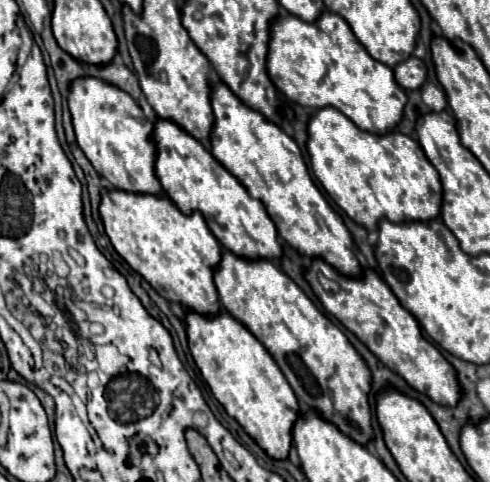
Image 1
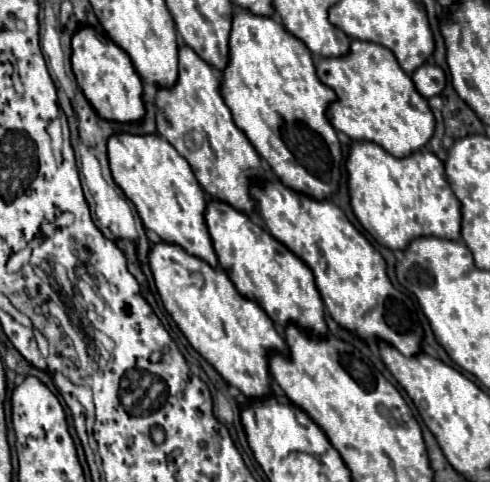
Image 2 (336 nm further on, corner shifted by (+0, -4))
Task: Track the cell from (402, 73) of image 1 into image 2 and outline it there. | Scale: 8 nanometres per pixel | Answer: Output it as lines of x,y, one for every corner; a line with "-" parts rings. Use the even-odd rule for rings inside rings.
424,64
420,66
414,74
412,74
412,80
418,88
418,92
424,96
424,98
432,98
432,96
440,96
440,92
444,90
446,86
446,74
440,66
436,64

